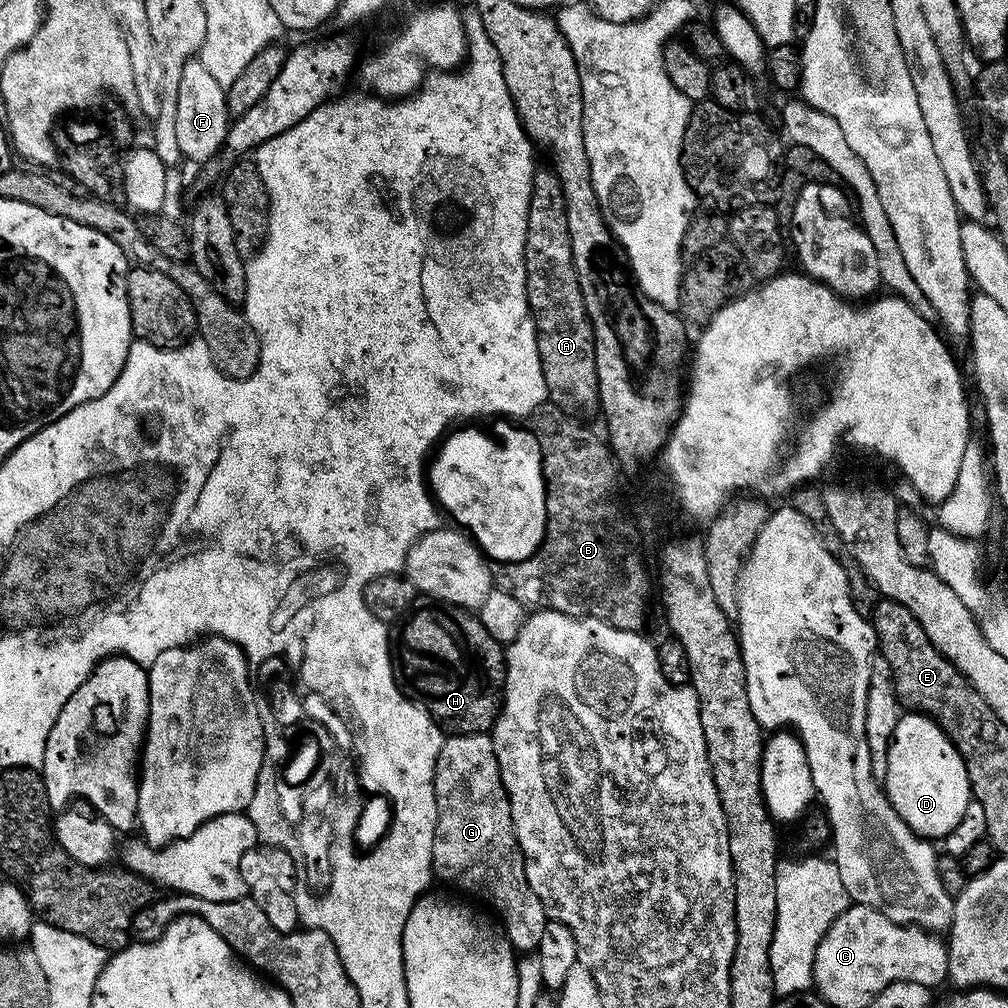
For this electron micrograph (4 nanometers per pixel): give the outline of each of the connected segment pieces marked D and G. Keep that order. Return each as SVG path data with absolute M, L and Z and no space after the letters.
M911 710L905 711L898 726L894 726L882 787L902 822L925 838L942 838L950 834L972 799L964 759L948 735L929 716Z
M483 732L465 736L445 735L444 745L438 748L434 766L434 798L438 806L438 822L434 830L432 851L433 877L437 881L445 880L446 883L477 896L482 903L489 904L500 915L499 927L512 943L513 949L520 954L535 953L538 942L542 942L542 930L546 930L546 922L550 917L544 911L538 894L530 890L530 882L526 878L524 855L514 830L514 818L491 735Z

